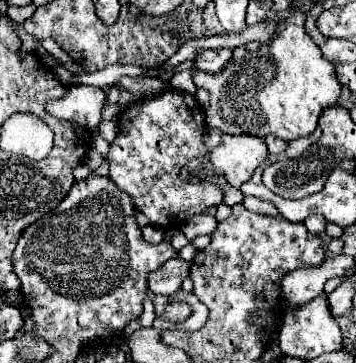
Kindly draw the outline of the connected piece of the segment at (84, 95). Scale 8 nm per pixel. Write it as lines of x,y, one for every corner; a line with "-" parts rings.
69,86
65,98
51,100
45,110
59,120
69,120
81,124
83,128
95,130
101,120
101,108
107,94
95,86

